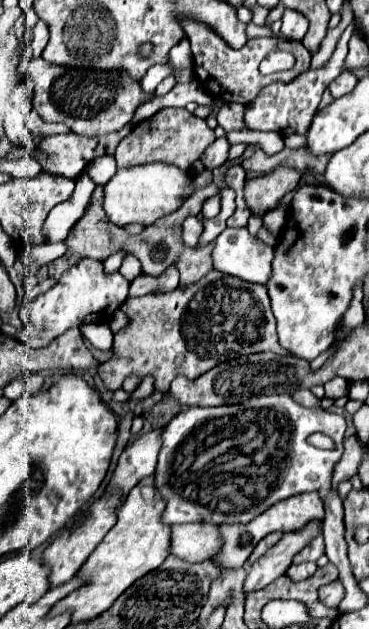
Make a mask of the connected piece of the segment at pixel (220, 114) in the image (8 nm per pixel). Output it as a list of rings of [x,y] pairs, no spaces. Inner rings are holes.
[[[235,102],[221,104],[221,108],[217,110],[217,122],[219,122],[219,126],[225,128],[225,132],[249,130],[243,120],[243,112],[245,112],[245,106],[241,106],[241,104],[235,104]]]

